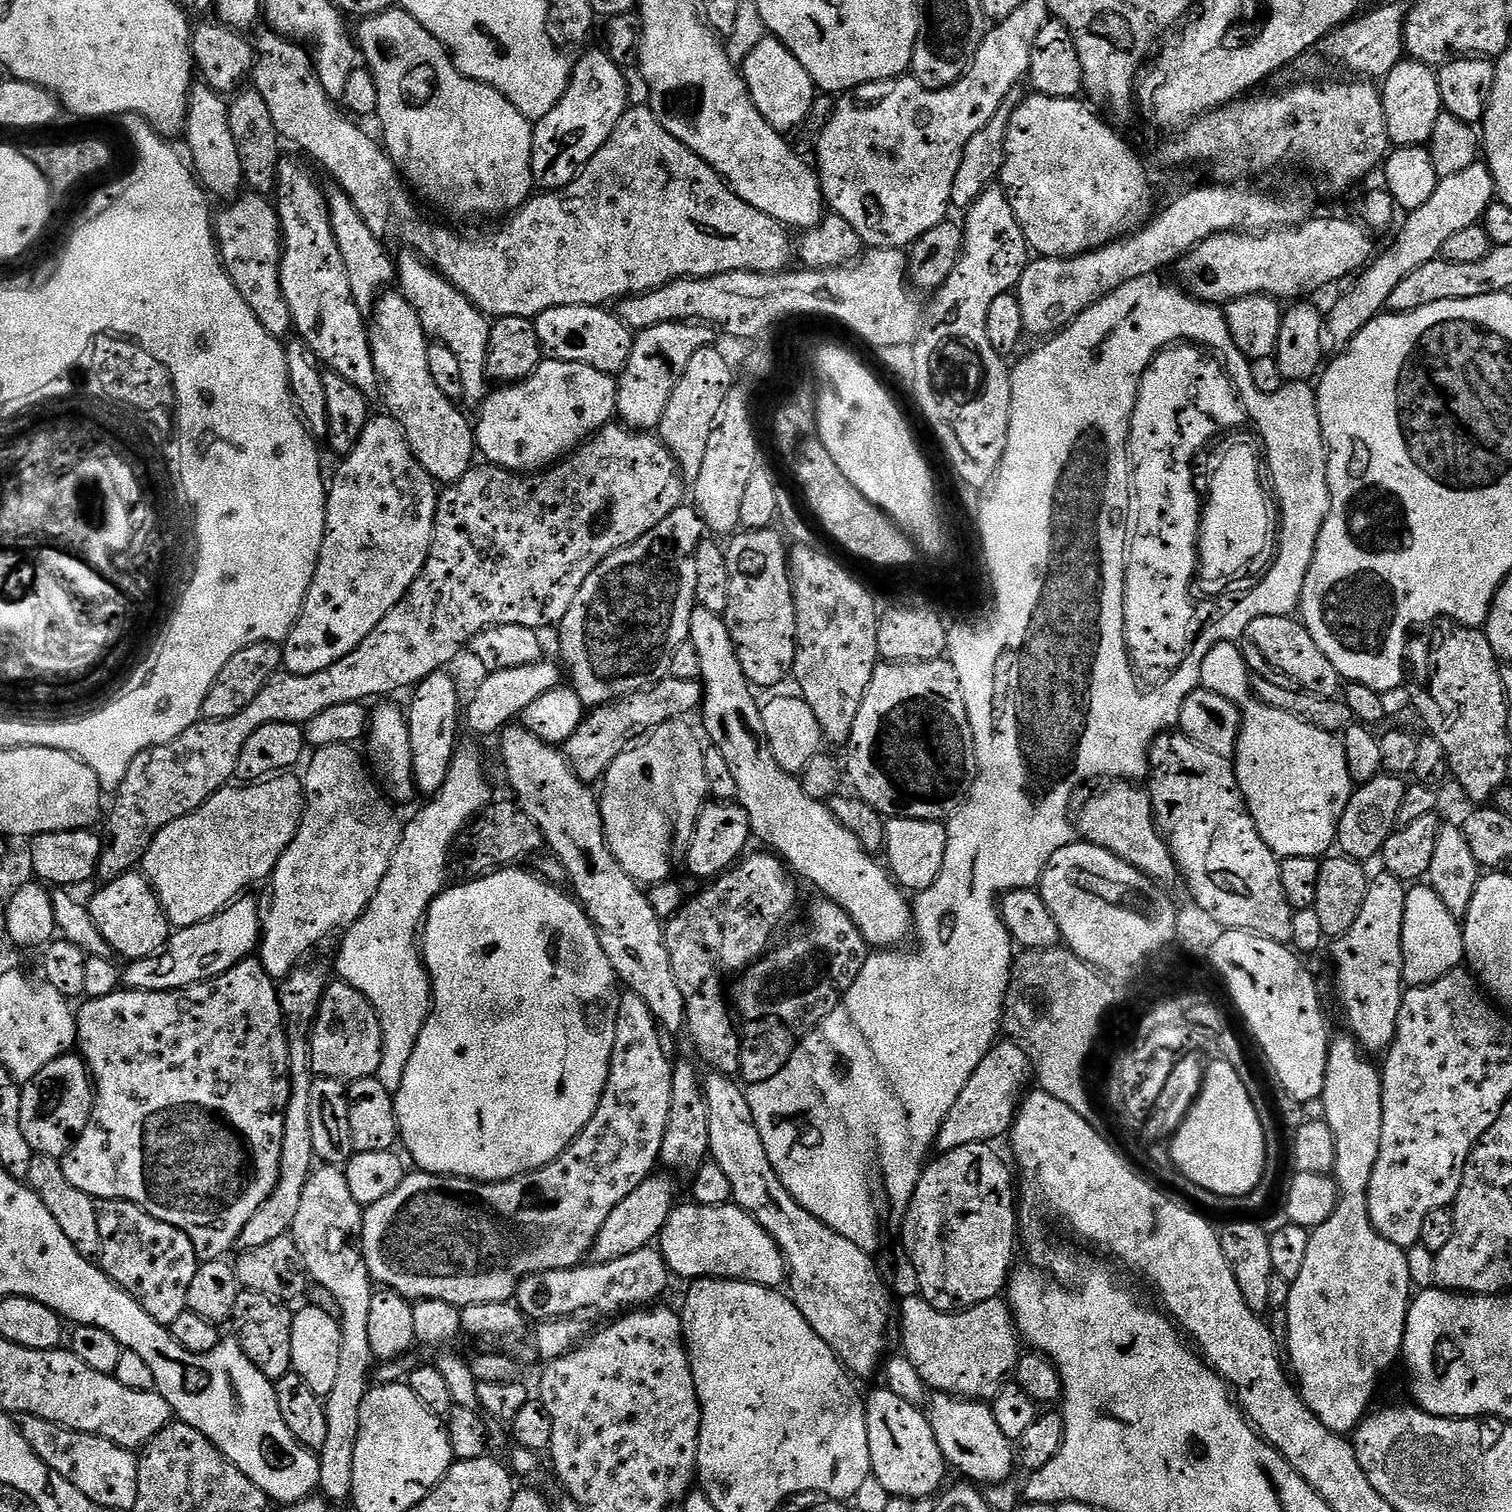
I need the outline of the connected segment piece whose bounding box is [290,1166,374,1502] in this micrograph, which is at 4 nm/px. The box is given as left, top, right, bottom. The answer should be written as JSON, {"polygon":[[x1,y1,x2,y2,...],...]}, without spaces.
{"polygon":[[320,1166,312,1172,302,1191,302,1202,294,1217,292,1240,306,1262,311,1283,330,1290,342,1310,340,1333,342,1350,338,1354,338,1379,334,1390,324,1400,326,1410,326,1446,318,1453,320,1462,319,1491,333,1502,347,1501,354,1482,354,1446,360,1429,360,1411,374,1372,370,1350,370,1298,374,1281,358,1247,357,1237,364,1227,362,1206,350,1194,347,1171,340,1166]]}

